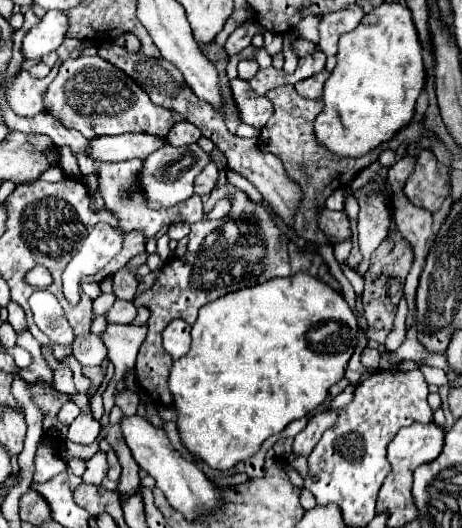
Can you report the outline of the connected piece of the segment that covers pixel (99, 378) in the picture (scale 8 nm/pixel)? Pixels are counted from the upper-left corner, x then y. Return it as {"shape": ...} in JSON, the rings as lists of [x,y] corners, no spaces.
{"shape":[[[97,366],[97,368],[83,368],[83,374],[93,382],[93,388],[89,394],[95,394],[98,390],[99,386],[101,386],[101,382],[103,382],[103,378],[105,378],[105,374],[107,374],[107,370],[103,370],[101,366]]]}

